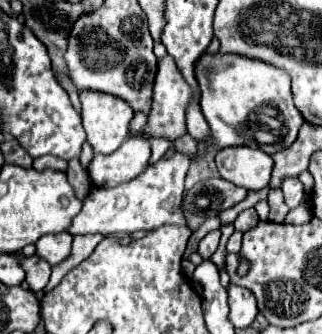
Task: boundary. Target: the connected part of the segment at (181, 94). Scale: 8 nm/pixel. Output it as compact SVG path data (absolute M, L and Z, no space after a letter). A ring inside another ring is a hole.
M165 55L163 59L159 59L157 63L157 75L155 75L155 87L153 87L153 105L151 105L151 113L147 117L147 125L143 129L141 135L143 139L151 139L151 137L163 137L169 141L175 141L179 137L183 137L187 133L187 123L185 123L185 113L187 113L187 105L193 99L193 89L191 85L183 79L181 71L177 69L173 57Z

